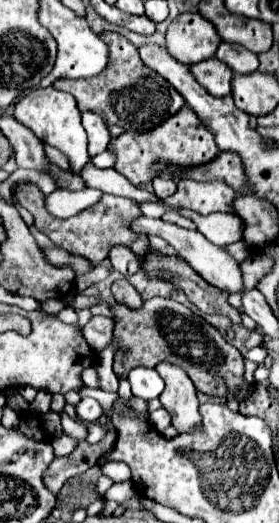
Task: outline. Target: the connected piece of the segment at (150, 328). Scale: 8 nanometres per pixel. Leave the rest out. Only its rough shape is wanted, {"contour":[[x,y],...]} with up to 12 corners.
{"contour":[[116,303],[114,373],[180,365],[244,399],[240,351],[186,305]]}

